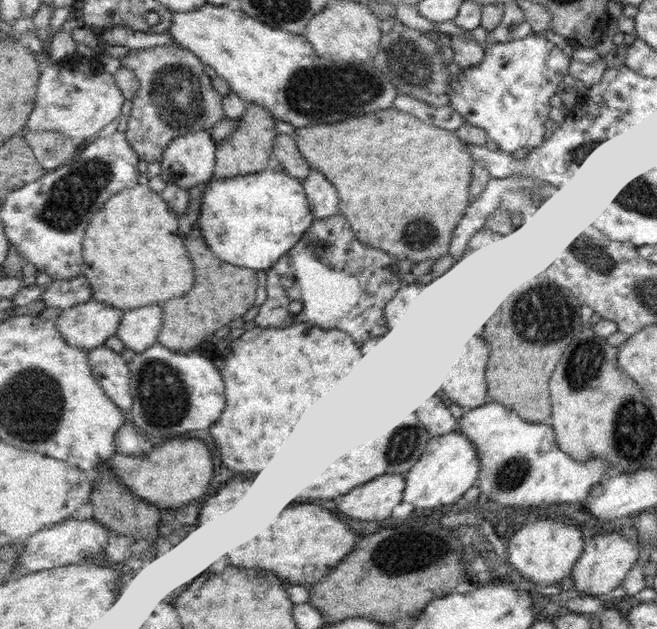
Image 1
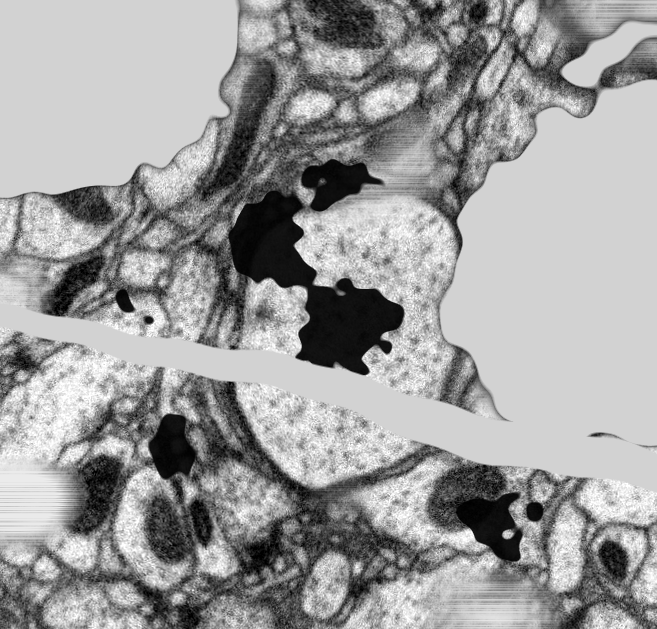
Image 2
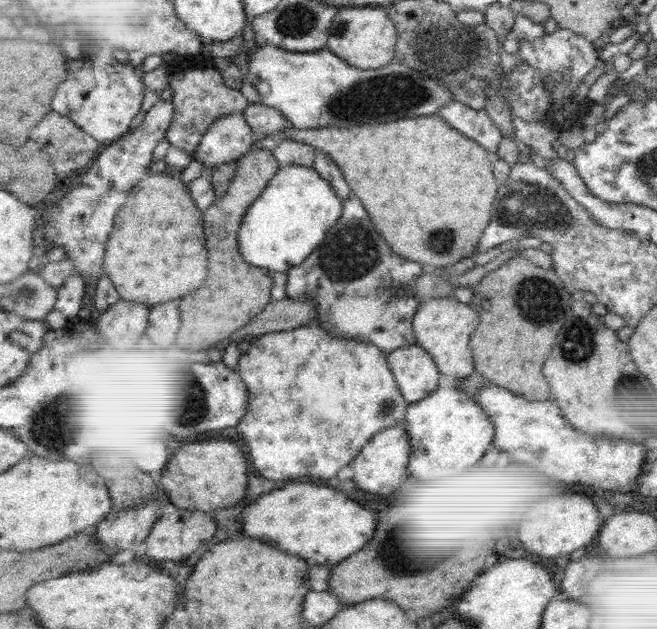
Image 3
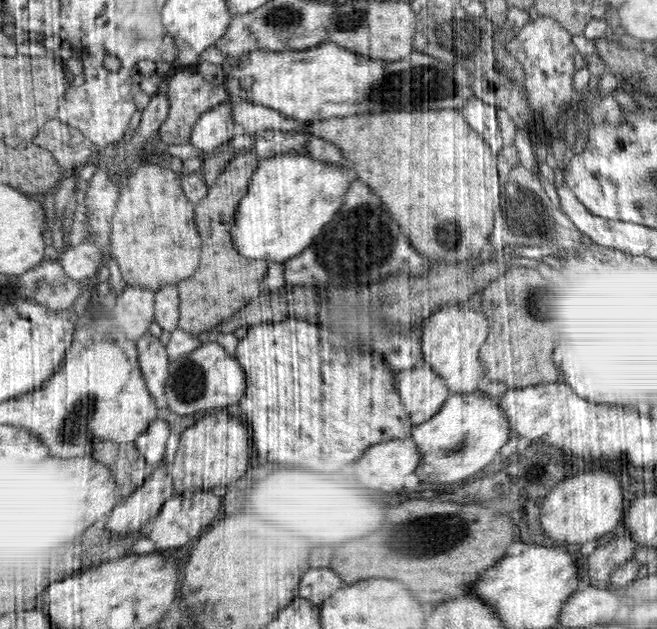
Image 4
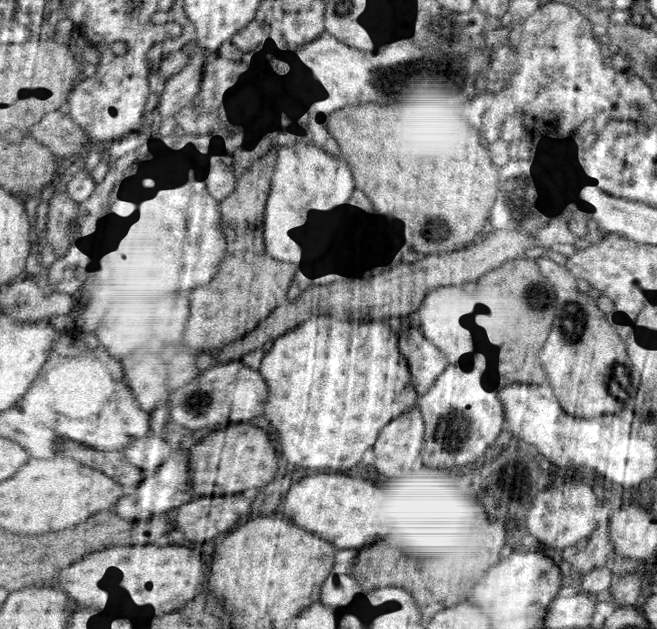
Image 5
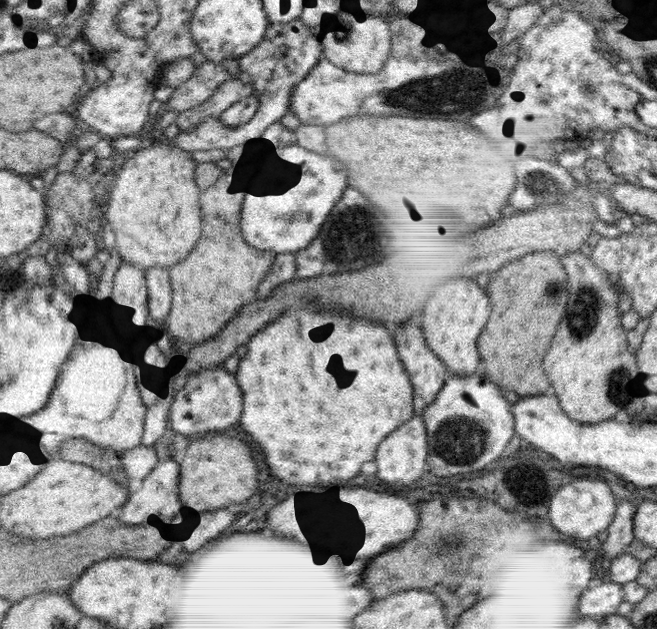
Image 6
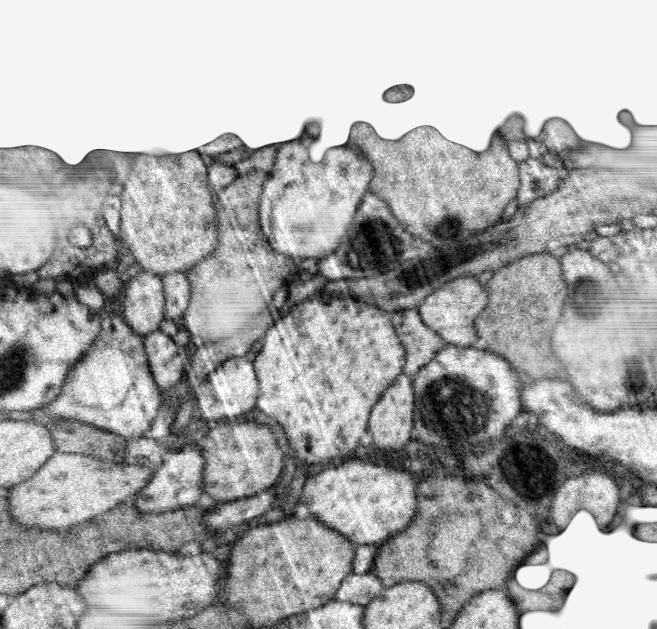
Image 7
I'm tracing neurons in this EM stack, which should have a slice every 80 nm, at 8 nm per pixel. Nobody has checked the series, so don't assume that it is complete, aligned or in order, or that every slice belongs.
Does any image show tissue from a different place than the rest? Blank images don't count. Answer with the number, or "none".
2

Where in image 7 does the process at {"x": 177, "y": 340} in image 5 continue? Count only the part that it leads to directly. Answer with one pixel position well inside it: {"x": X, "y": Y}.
{"x": 177, "y": 288}

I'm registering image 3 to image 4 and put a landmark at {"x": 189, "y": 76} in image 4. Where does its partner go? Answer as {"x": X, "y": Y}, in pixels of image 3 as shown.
{"x": 208, "y": 72}

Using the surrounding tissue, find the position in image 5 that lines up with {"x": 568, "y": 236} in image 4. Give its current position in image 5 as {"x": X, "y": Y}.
{"x": 571, "y": 221}

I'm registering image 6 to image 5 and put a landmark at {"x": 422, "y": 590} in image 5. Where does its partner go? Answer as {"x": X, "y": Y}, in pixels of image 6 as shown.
{"x": 439, "y": 591}

